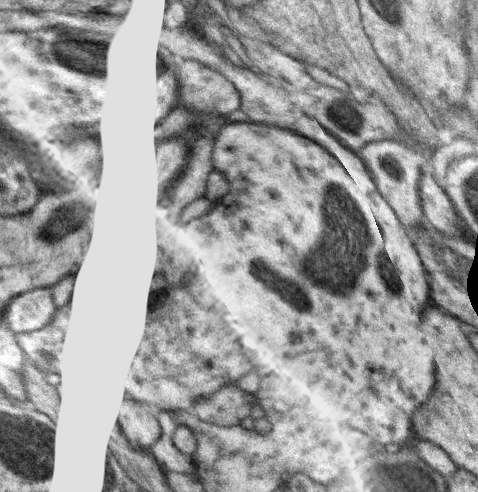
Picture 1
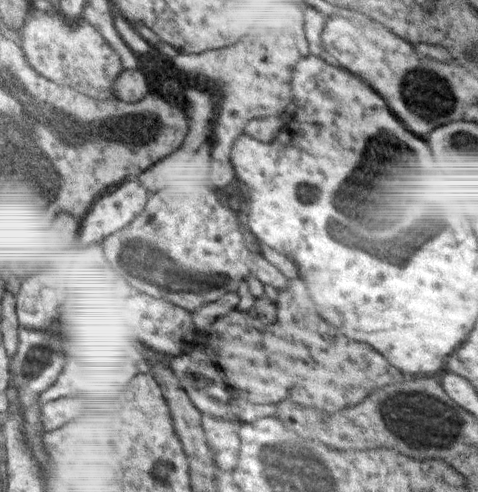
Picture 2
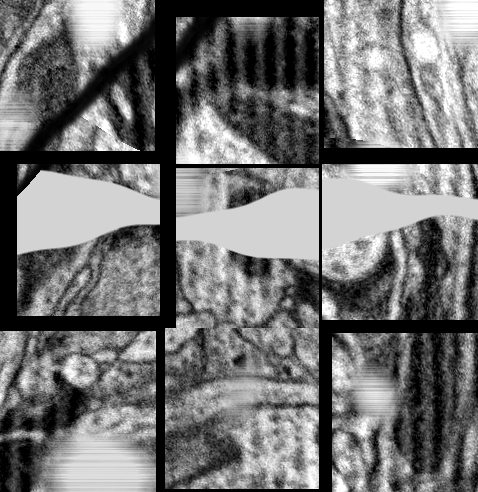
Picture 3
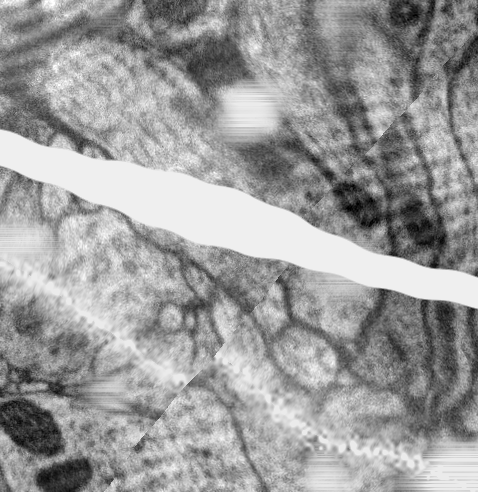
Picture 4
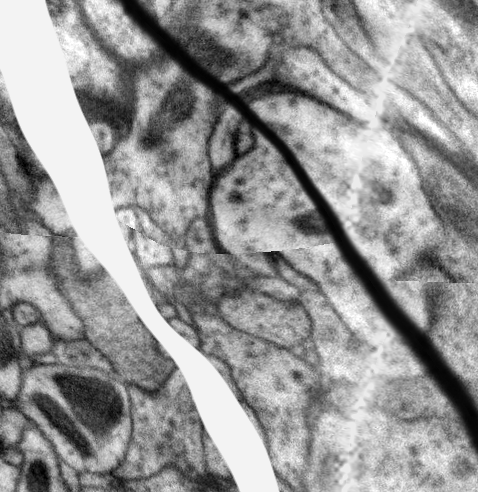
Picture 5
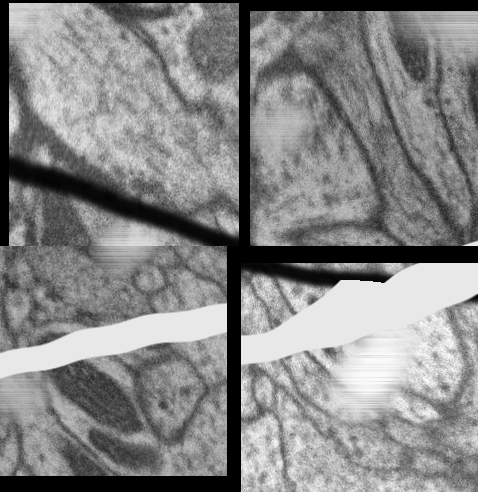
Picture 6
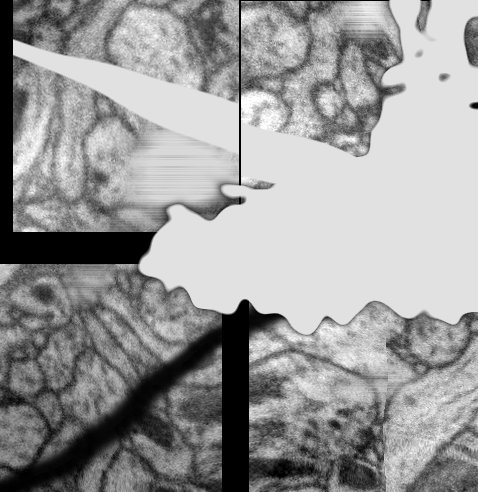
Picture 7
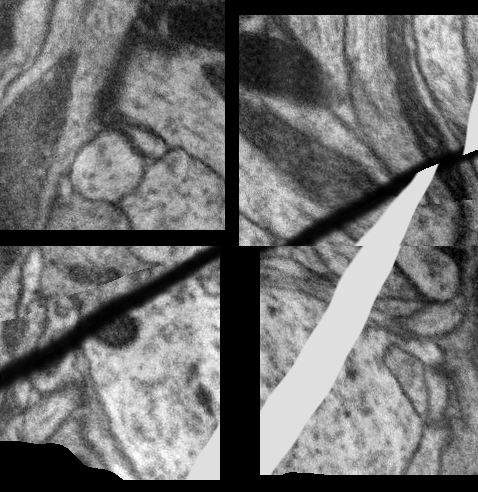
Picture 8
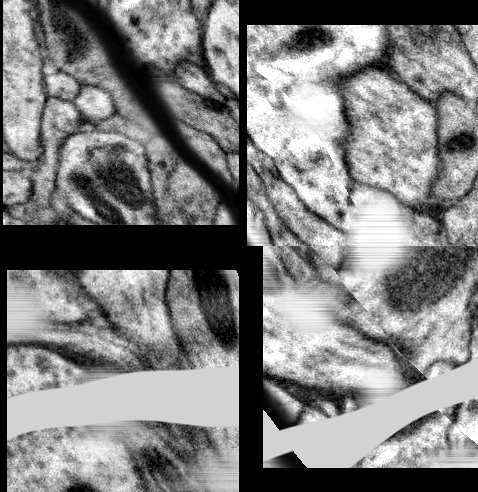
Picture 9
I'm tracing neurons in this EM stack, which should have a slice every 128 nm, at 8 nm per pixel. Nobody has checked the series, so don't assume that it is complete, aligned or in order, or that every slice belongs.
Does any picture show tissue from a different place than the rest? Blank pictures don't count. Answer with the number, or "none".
7

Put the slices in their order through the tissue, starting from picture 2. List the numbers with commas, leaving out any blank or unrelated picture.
2, 1, 5, 9, 6, 4, 8, 3

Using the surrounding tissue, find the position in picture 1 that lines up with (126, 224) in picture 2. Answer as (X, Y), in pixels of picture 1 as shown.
(27, 334)

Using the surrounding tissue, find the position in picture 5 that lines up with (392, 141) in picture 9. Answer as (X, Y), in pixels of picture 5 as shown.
(445, 326)

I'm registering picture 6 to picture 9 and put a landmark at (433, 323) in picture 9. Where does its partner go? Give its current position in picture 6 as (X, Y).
(211, 109)

